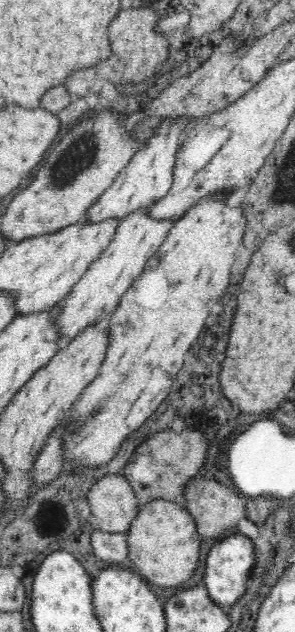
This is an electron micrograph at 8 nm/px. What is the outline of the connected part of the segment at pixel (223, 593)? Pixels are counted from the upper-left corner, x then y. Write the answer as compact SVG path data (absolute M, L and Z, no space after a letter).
M243 534L230 535L221 542L216 542L205 558L205 570L203 572L203 582L208 590L209 598L221 606L229 604L232 606L244 594L245 581L251 567L255 564L255 554L253 553L253 542Z

